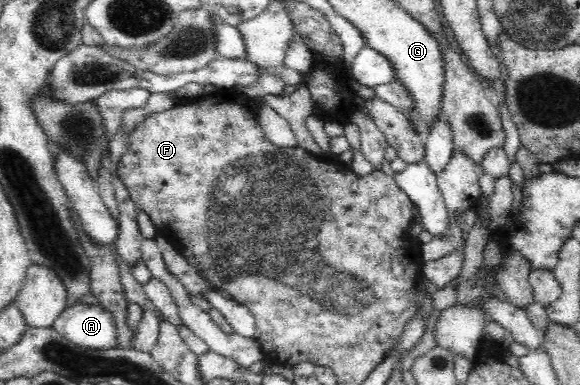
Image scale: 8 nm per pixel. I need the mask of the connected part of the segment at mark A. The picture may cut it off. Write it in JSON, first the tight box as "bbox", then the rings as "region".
{"bbox":[52,303,119,351],"region":[[[79,303],[67,307],[52,329],[85,350],[108,351],[119,346],[115,320],[101,304]]]}

